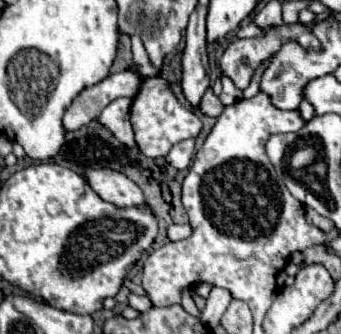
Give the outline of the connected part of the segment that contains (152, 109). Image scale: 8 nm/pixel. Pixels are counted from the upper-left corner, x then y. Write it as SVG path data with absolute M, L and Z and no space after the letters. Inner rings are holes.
M160 77L142 81L142 87L130 109L130 121L136 135L136 145L146 157L164 157L176 143L176 139L184 141L190 137L198 137L198 133L202 131L202 121L190 109L178 103L174 93L170 91L170 85Z

